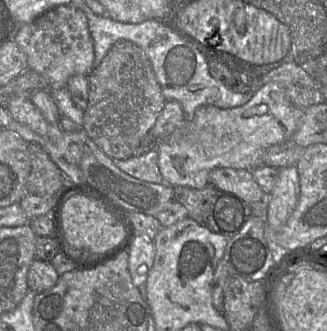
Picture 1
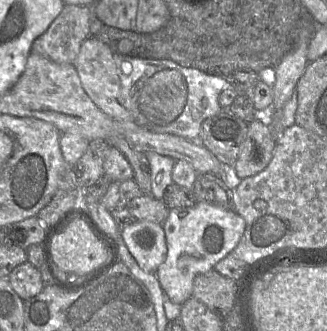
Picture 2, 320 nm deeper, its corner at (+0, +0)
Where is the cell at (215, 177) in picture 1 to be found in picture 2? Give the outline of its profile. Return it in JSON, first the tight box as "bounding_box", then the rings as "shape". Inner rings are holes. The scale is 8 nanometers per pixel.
{"bounding_box":[74,36,131,121],"shape":[[[89,36],[81,44],[79,53],[74,60],[74,67],[80,78],[82,87],[94,104],[112,119],[131,121],[131,116],[123,104],[120,79],[116,72],[114,52],[99,39]]]}

